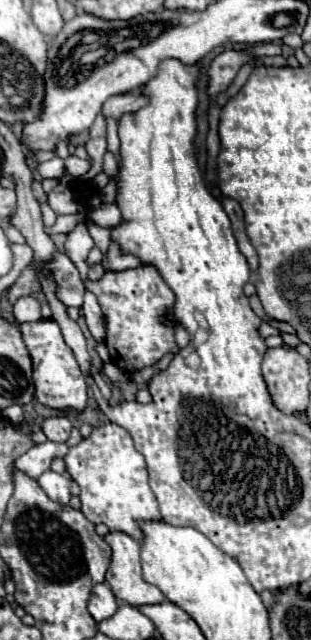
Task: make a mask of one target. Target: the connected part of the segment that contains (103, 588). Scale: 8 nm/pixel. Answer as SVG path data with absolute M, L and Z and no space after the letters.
M97 583L91 591L91 599L87 605L91 617L99 623L99 621L111 617L117 611L117 607L119 605L117 605L117 599L115 599L111 587L107 587L107 583Z

